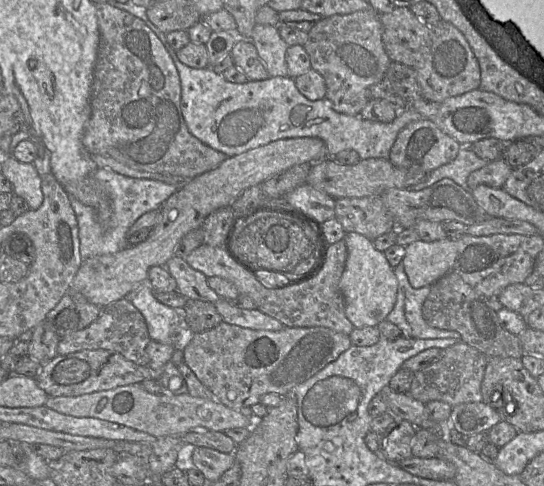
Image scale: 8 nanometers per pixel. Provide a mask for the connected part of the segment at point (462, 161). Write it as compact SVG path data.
M470 145L460 148L456 158L427 174L426 178L408 187L412 191L420 191L432 186L442 179L451 179L461 187L467 187L467 178L474 172L485 166L489 161L479 158L471 149Z

